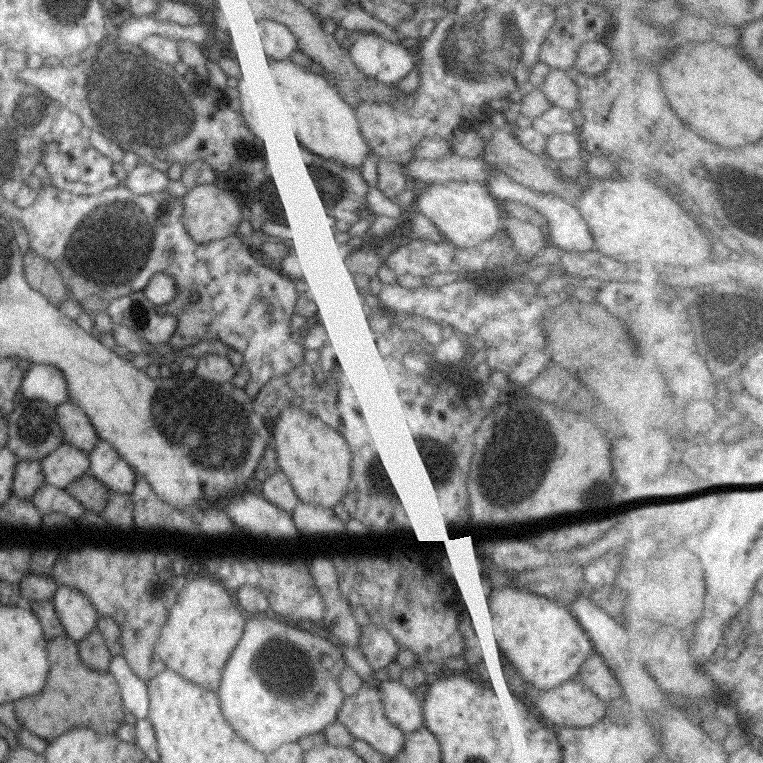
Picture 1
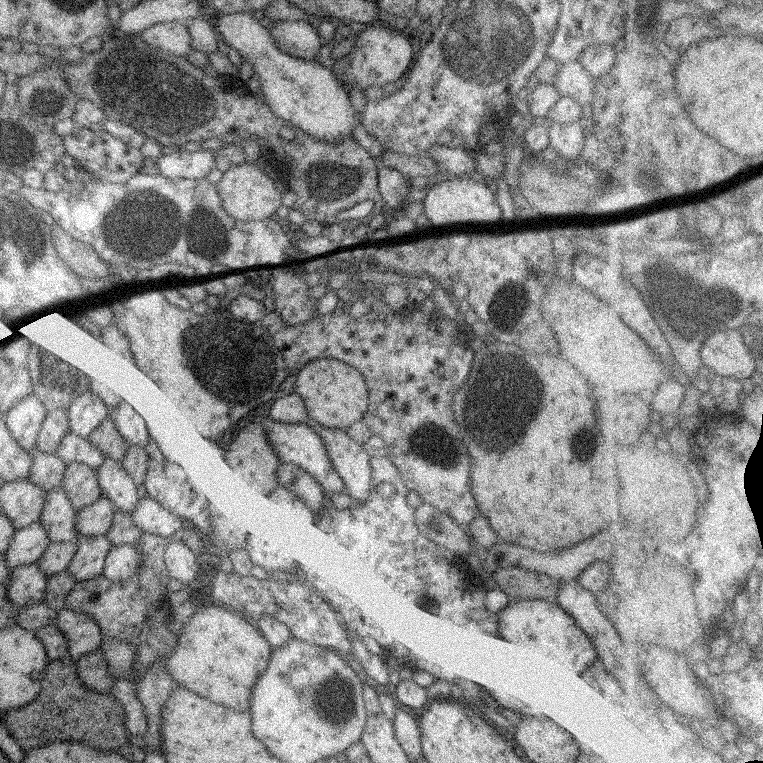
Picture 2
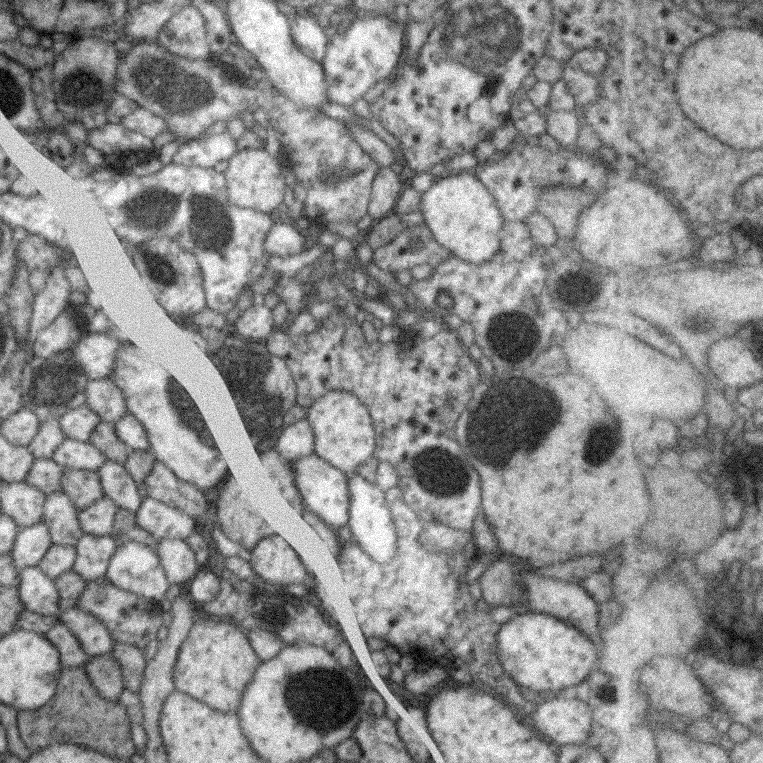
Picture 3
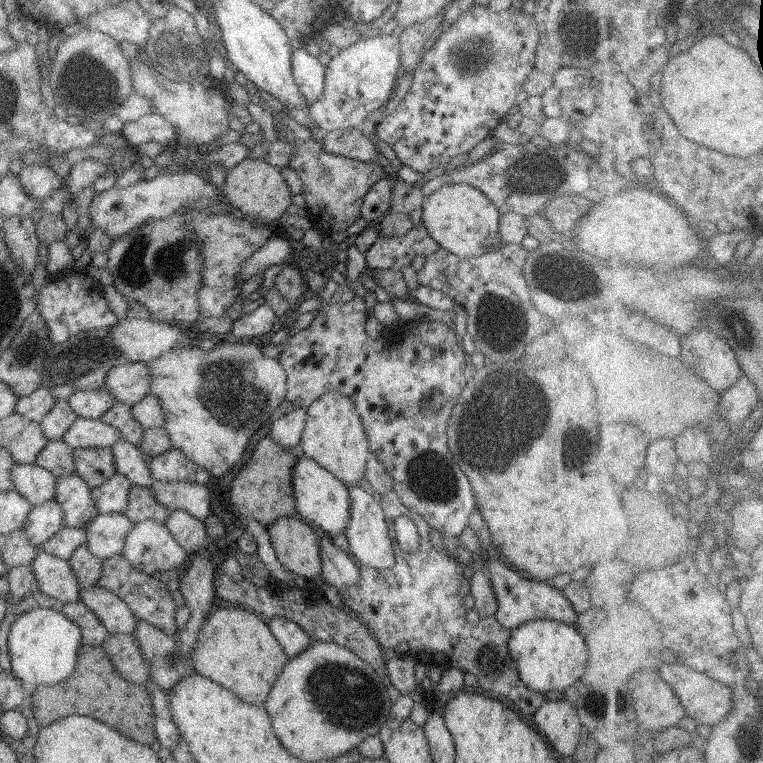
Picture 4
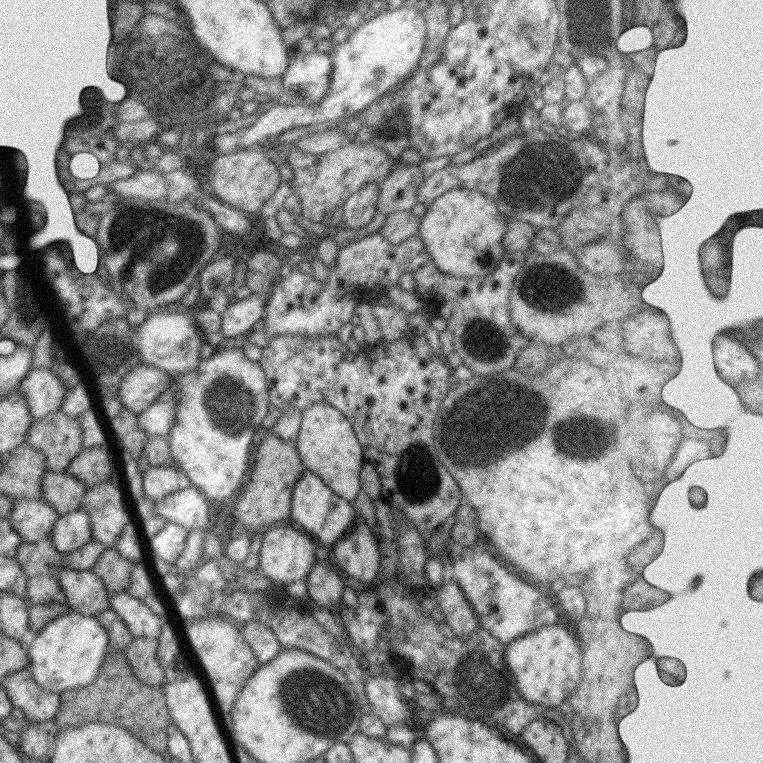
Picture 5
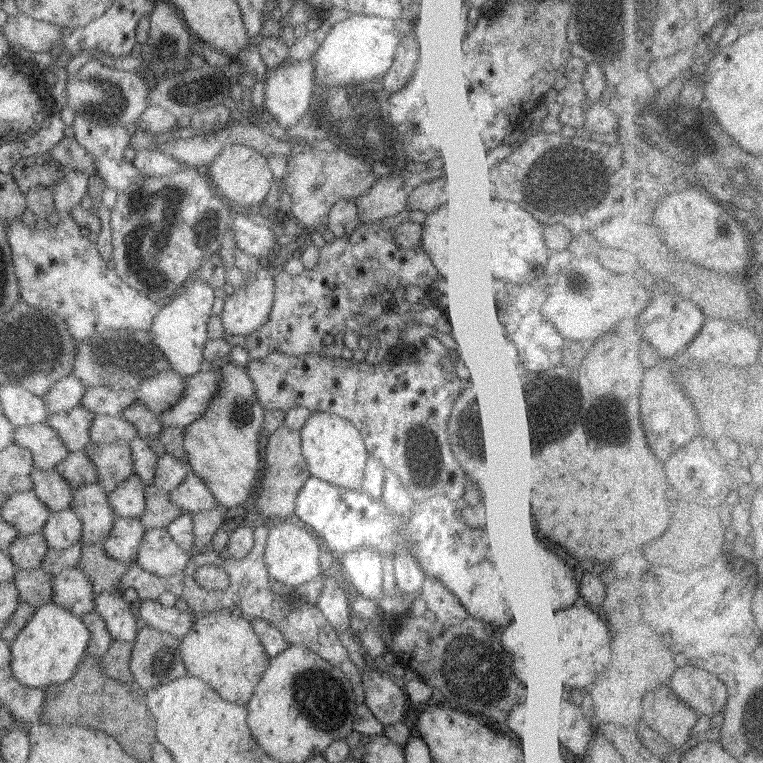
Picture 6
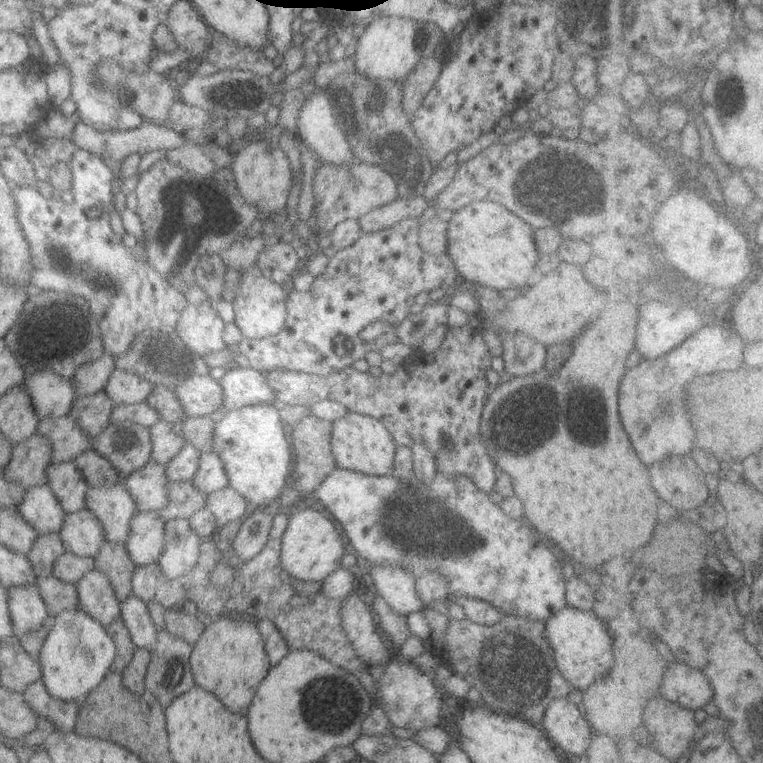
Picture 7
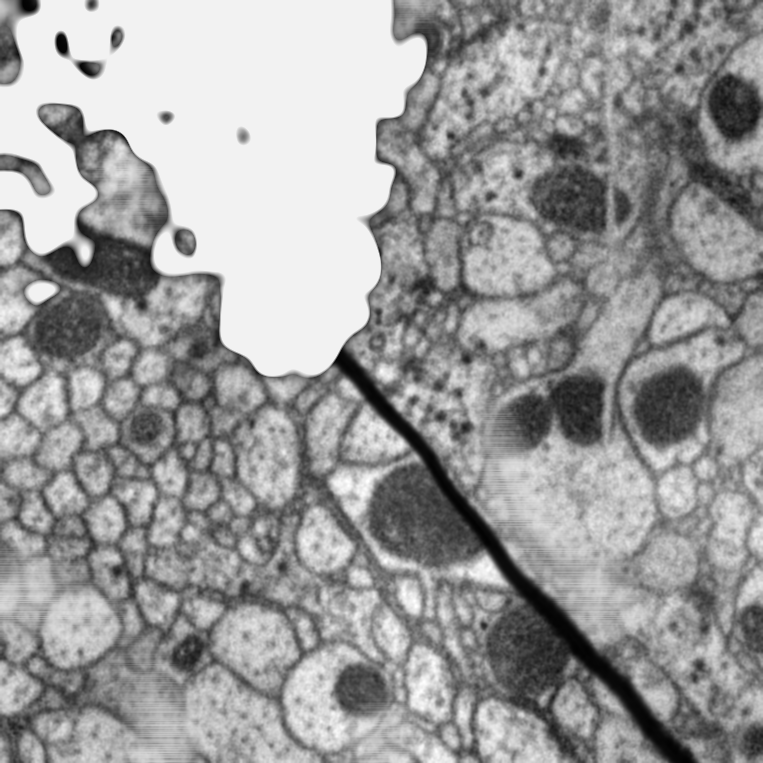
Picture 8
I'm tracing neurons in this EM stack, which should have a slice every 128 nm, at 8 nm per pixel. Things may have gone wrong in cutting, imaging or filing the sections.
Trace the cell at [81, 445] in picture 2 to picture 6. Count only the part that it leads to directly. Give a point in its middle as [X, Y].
[105, 429]

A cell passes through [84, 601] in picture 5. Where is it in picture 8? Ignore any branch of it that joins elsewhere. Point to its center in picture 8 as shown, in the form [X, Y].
[108, 570]

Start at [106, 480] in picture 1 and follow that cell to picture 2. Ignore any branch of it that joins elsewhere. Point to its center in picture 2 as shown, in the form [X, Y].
[133, 426]

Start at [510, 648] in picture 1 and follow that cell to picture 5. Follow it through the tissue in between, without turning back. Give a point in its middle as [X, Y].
[548, 667]

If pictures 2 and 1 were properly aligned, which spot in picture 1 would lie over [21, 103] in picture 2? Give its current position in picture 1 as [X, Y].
[18, 110]

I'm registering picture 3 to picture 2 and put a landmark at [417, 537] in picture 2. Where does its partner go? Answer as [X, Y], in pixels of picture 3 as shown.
[417, 559]

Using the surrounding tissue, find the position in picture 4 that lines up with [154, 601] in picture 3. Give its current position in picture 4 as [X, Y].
[164, 585]

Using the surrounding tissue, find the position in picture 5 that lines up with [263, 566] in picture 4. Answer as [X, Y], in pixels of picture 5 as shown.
[243, 578]

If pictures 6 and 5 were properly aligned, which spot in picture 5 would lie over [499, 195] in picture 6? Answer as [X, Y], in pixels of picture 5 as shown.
[477, 190]

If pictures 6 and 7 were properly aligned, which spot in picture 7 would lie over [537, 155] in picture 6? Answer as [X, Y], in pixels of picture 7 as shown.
[514, 156]

